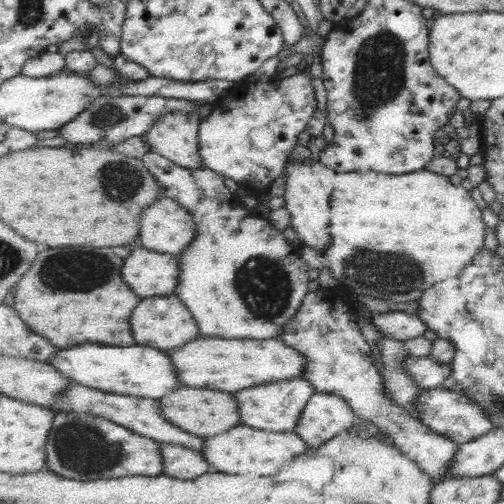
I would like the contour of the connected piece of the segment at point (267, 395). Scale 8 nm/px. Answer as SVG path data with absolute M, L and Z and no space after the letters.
M301 378L269 382L253 388L245 388L235 393L241 411L241 422L253 428L269 432L293 432L300 422L305 406L316 393L311 381Z

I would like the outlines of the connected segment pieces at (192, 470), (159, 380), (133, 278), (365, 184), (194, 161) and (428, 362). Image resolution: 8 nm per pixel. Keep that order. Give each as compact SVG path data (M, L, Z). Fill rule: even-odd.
M161 443L161 452L164 453L167 476L192 480L211 471L212 464L193 448L185 448L181 444Z
M80 343L63 348L51 362L73 382L105 392L143 396L159 400L182 387L179 371L168 351L143 345L102 345Z
M140 245L131 248L123 268L125 282L142 297L175 295L181 274L179 256Z
M425 168L423 171L415 171L401 175L377 171L339 173L336 177L336 182L339 186L335 186L335 190L333 190L331 214L329 214L332 228L332 243L323 255L325 257L324 263L335 271L338 280L345 282L351 288L355 288L361 294L369 294L369 296L375 296L375 298L381 298L381 300L393 300L393 302L419 301L423 293L429 290L429 288L448 280L450 277L463 275L465 270L475 262L477 254L485 246L487 226L483 222L483 210L475 204L475 198L471 194L471 190L463 188L457 179L452 179L450 176L439 174Z
M197 110L163 114L143 140L152 152L161 153L175 164L205 169L200 153L200 124Z
M413 357L407 358L405 369L413 375L413 379L422 386L423 390L433 389L441 386L449 376L452 376L451 363L441 363L435 357Z

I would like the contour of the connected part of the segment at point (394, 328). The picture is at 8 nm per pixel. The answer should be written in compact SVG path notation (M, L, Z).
M401 311L378 313L374 315L372 322L380 334L403 340L423 336L429 330L429 325L419 315Z

